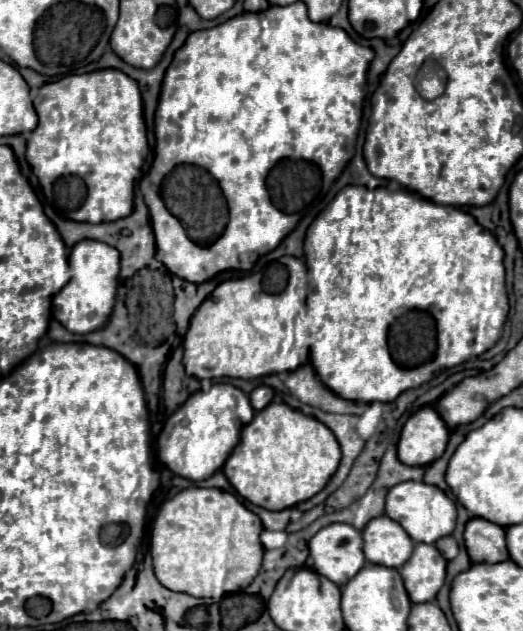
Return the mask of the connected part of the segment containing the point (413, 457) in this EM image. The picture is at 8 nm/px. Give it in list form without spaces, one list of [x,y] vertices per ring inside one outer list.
[[[423,406],[409,416],[401,430],[399,458],[407,466],[427,466],[445,452],[447,438],[449,428],[441,422],[441,416],[431,406]]]

